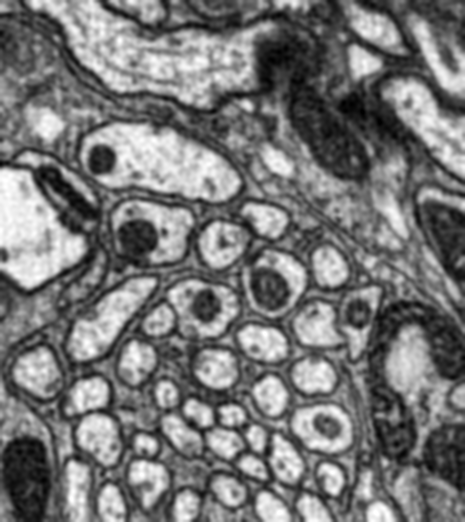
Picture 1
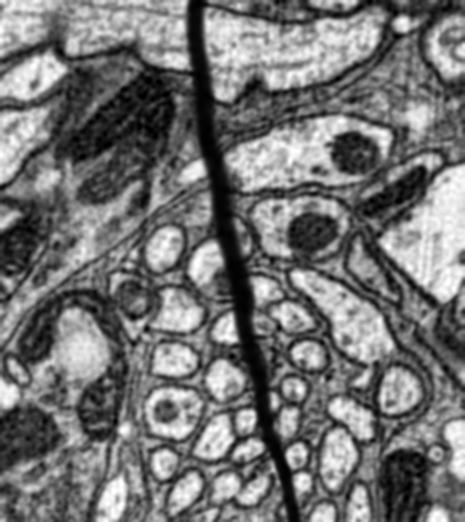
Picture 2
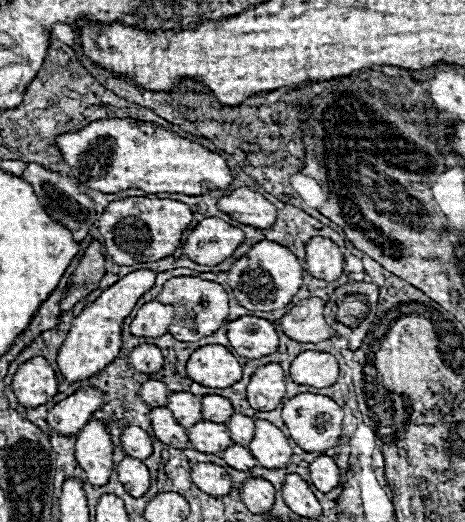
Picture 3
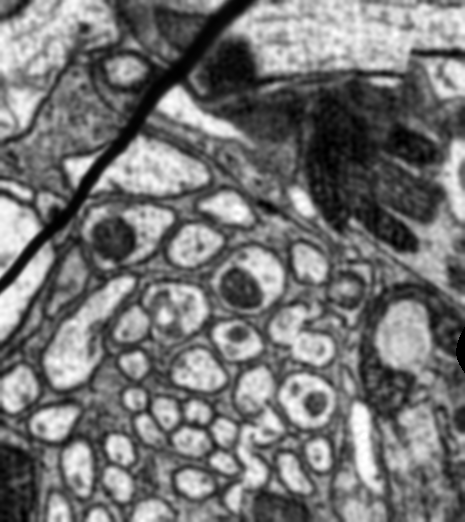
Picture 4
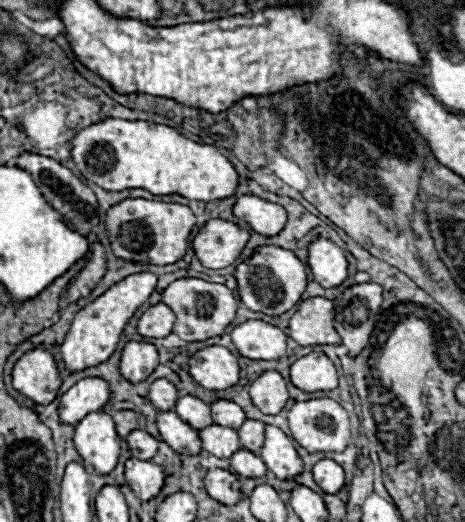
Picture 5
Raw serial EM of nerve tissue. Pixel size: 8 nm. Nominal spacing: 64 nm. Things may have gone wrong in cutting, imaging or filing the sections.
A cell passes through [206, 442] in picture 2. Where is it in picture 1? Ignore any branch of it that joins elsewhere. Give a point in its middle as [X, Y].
[287, 465]

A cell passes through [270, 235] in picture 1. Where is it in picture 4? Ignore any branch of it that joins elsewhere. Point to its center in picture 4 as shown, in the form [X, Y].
[226, 207]

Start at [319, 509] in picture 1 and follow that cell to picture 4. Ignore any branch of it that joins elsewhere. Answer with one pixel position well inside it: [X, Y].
[288, 466]

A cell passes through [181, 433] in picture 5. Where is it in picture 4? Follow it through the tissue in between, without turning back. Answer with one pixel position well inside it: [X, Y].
[144, 423]

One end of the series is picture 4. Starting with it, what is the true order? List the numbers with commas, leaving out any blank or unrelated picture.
4, 3, 2, 5, 1

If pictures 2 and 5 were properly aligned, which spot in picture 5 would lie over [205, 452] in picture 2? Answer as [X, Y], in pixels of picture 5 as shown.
[285, 463]

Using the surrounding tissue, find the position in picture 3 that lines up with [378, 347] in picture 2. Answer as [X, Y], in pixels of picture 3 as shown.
[77, 353]

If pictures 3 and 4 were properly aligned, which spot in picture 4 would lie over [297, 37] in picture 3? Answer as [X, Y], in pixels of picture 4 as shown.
[273, 34]

